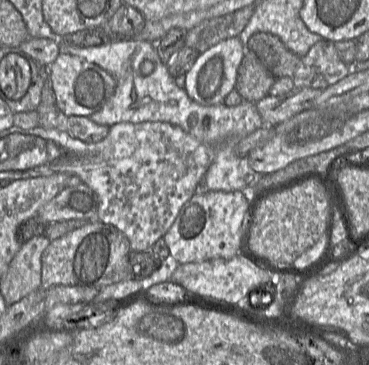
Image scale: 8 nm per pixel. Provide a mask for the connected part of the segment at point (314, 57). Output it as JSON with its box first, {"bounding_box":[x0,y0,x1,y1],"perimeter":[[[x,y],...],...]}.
{"bounding_box":[292,39,352,90],"perimeter":[[[322,39],[301,57],[292,80],[296,88],[324,90],[346,77],[351,69],[352,66],[340,59],[335,43]]]}

